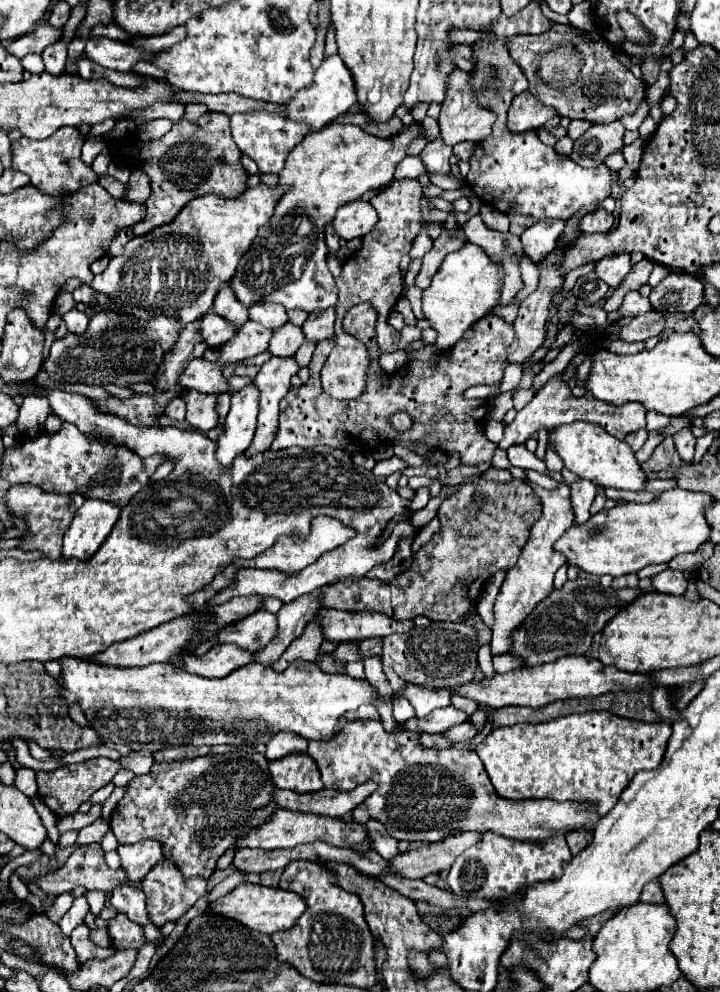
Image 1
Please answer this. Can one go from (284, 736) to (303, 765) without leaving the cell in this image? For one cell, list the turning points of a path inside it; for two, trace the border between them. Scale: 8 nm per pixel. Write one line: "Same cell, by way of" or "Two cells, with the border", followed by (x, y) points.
Two cells, with the border (269, 762), (282, 759), (283, 757), (287, 757), (287, 755), (292, 755), (293, 753), (307, 754)

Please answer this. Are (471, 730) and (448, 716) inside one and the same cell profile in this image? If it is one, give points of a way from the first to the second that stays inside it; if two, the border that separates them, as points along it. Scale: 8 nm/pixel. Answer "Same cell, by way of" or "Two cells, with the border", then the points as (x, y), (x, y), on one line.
Two cells, with the border (445, 734), (445, 731), (448, 731), (449, 729), (451, 729), (451, 727), (456, 727), (457, 725), (461, 725), (461, 723), (466, 723), (469, 720)

